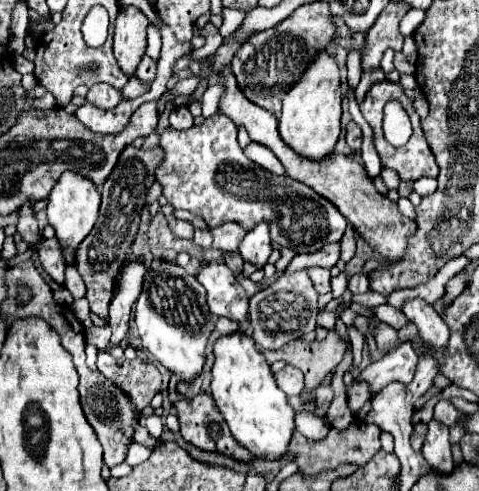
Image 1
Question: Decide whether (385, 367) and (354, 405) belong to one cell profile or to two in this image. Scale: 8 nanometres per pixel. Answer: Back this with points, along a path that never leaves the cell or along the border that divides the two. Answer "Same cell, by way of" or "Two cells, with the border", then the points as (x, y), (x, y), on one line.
Two cells, with the border (356, 377), (358, 380), (367, 382), (370, 385), (370, 390), (372, 394)

